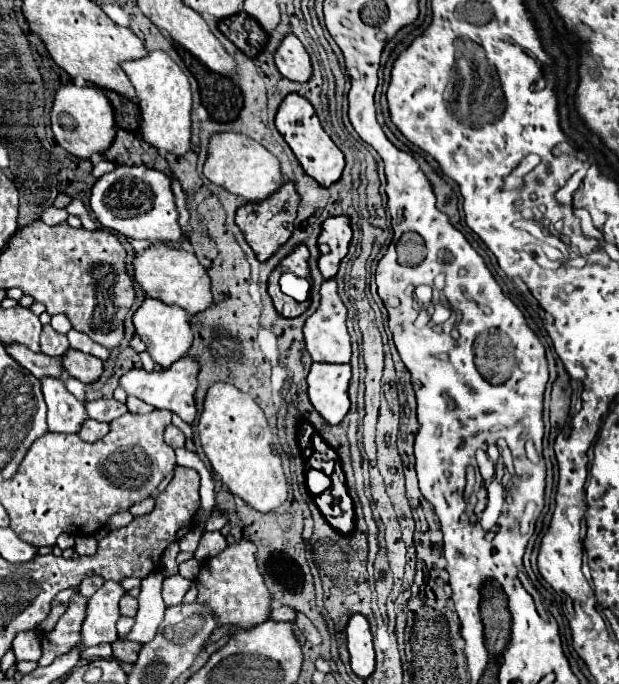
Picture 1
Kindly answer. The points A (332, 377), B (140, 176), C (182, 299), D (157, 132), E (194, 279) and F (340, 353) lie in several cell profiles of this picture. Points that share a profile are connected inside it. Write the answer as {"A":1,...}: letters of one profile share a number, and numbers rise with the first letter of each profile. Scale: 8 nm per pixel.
{"A":1,"B":2,"C":3,"D":4,"E":3,"F":5}

